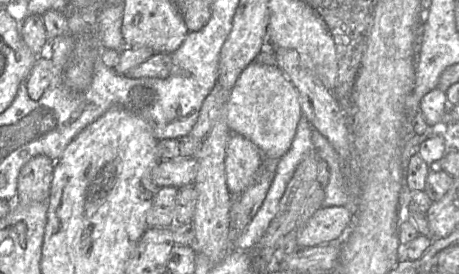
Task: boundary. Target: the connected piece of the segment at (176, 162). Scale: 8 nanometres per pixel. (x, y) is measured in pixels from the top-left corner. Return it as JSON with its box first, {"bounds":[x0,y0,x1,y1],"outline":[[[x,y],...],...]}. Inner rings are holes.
{"bounds":[152,158,197,189],"outline":[[[195,158],[161,160],[152,171],[152,179],[159,188],[174,186],[179,189],[193,185],[197,171]]]}

